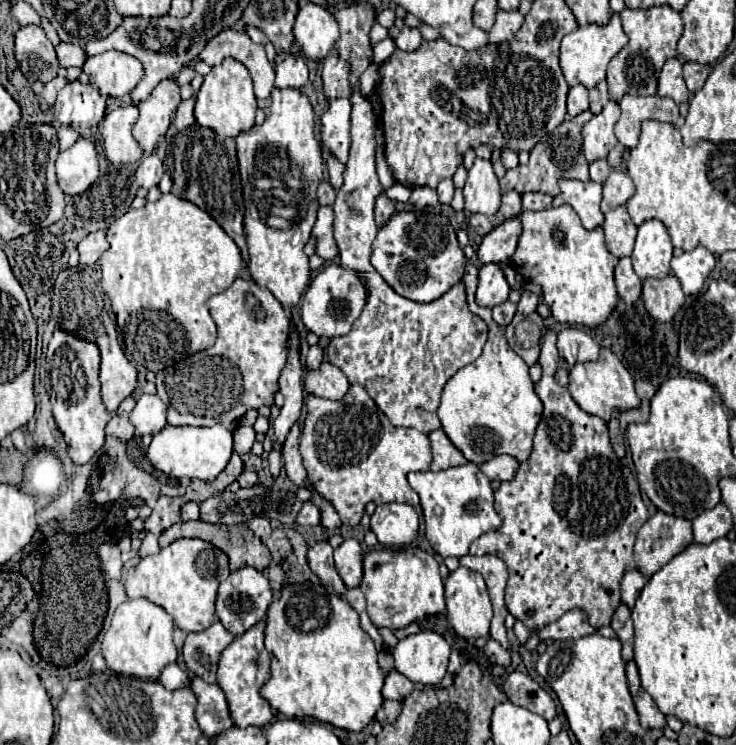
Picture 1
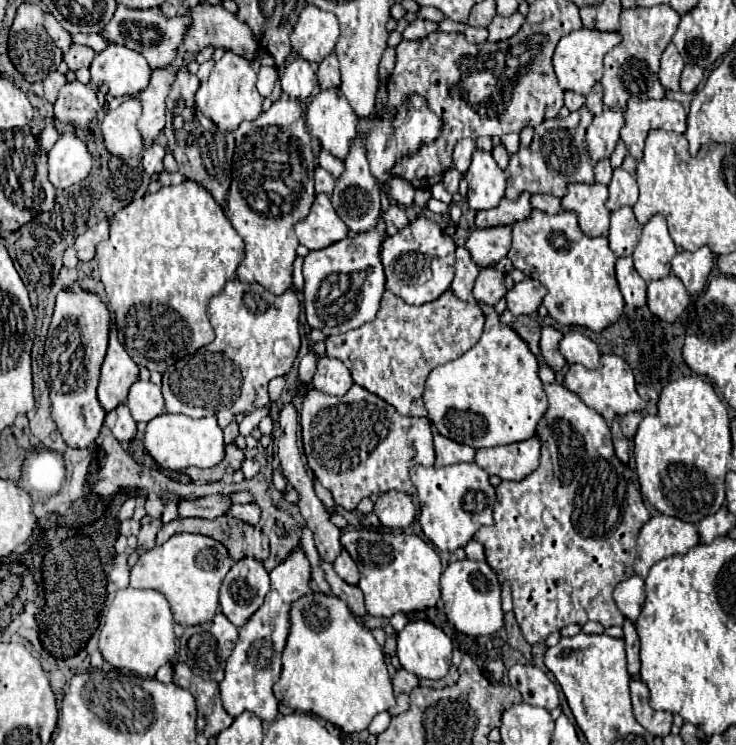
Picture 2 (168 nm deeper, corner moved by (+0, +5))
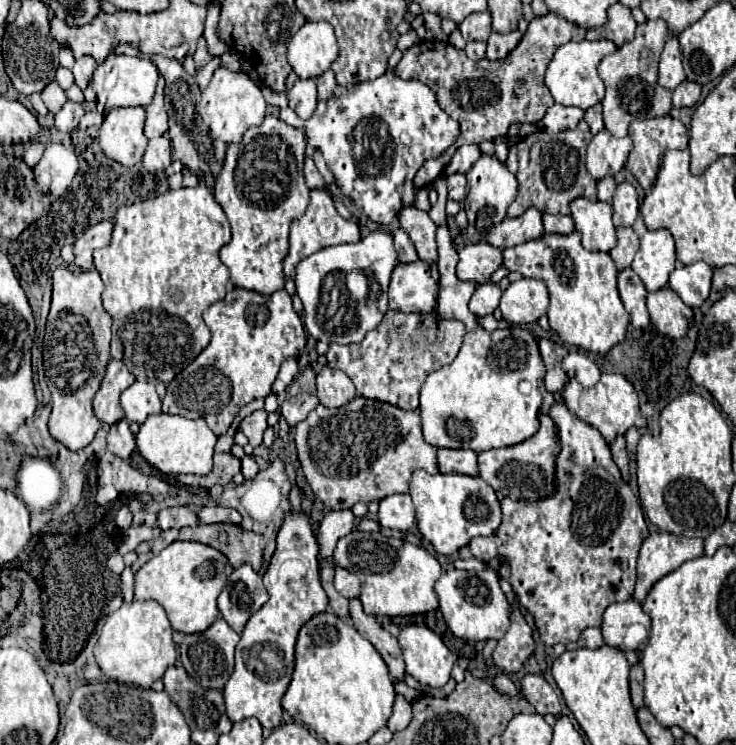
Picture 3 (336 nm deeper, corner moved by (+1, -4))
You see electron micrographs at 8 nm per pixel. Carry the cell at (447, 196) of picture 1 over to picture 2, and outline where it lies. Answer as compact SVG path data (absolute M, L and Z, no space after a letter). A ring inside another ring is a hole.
M452 168L452 170L448 170L448 172L444 174L444 180L442 180L442 182L444 182L444 186L446 186L446 190L448 190L450 194L458 192L458 182L460 182L460 176L462 176L462 174L460 174L458 170L454 170L454 168Z

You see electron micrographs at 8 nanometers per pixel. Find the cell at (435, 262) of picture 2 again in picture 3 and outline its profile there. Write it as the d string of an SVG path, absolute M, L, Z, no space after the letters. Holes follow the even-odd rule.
M415 261L405 265L399 263L395 267L389 285L389 309L401 313L431 313L433 307L437 305L437 295L439 295L439 285L429 275L429 267L425 265L425 261Z

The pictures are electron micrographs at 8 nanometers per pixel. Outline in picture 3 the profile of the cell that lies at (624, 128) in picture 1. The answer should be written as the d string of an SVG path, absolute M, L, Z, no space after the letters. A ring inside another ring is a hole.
M669 115L657 117L657 119L633 121L629 127L629 135L633 139L633 151L629 153L627 169L635 175L635 179L639 181L639 185L643 189L653 187L653 177L657 177L657 169L661 165L661 153L665 153L669 149L687 149L687 143L689 143L687 127Z

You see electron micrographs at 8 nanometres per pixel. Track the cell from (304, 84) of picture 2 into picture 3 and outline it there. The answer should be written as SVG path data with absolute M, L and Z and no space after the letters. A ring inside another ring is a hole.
M299 79L289 91L289 107L299 119L309 119L317 107L317 87L313 79Z

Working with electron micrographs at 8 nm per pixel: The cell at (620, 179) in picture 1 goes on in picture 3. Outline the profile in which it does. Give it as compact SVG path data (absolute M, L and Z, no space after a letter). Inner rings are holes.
M631 183L617 185L615 197L613 197L613 223L615 227L631 227L635 219L639 217L639 197Z

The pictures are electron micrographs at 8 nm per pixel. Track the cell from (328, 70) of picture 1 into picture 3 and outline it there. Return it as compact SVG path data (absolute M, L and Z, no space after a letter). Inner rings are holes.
M331 69L325 71L321 77L317 77L317 91L319 91L321 101L327 101L333 95L335 87L337 87L337 81L335 81L335 75Z

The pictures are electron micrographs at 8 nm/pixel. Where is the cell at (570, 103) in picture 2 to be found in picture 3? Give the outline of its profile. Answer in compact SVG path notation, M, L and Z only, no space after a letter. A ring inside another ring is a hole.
M551 105L545 117L539 121L539 129L547 133L561 133L565 129L575 129L577 123L583 119L585 111L579 107L565 107L565 105Z

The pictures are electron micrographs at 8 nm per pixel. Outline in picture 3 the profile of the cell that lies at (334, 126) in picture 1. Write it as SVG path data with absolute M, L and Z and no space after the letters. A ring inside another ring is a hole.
M387 69L373 81L361 81L357 85L337 85L333 97L329 101L319 101L315 115L307 121L301 121L289 107L279 109L279 117L293 127L305 129L307 143L323 153L325 163L335 175L335 183L341 193L349 197L351 203L361 209L369 221L379 225L393 223L403 207L415 203L415 173L427 159L439 157L459 137L459 123L437 105L435 93L421 81L397 77L395 69Z

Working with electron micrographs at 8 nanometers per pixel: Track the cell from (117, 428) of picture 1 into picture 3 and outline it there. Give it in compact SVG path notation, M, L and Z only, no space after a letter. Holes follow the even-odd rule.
M121 419L119 423L111 425L107 435L107 447L111 453L115 453L121 459L129 459L129 455L135 449L135 435L129 429L129 421Z

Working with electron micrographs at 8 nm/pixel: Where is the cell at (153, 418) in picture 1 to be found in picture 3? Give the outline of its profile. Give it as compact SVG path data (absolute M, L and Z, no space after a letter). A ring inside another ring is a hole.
M135 381L121 395L121 407L125 417L133 423L143 423L147 415L161 413L161 399L155 391L155 385L149 381Z

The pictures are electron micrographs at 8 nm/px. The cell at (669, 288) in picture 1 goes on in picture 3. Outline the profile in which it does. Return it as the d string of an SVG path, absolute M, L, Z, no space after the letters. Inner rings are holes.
M663 287L655 293L649 293L647 309L659 333L673 339L681 339L687 335L689 321L693 319L693 311L679 299L679 295L673 289Z

